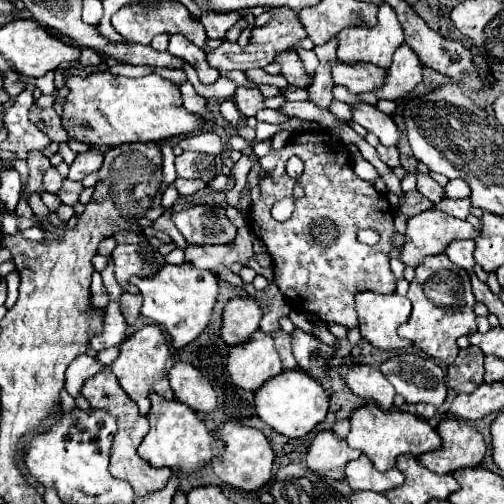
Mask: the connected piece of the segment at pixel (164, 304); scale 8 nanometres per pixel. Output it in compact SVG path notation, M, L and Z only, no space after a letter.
M192 263L182 265L166 265L152 277L132 277L132 285L140 289L142 309L140 315L148 317L156 325L162 327L166 335L170 335L172 347L180 349L194 341L208 325L212 317L212 307L218 295L218 279L210 271L202 271L192 267Z

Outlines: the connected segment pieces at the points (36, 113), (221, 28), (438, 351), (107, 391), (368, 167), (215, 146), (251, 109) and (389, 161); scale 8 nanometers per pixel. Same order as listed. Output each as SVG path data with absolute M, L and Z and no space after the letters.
M32 103L28 117L30 117L32 123L36 123L36 127L40 127L40 131L44 131L44 133L46 133L50 139L54 139L56 143L66 143L66 141L68 141L68 135L66 135L66 131L62 129L60 117L58 117L58 113L54 111L54 107L42 109L42 107L38 107L36 103Z
M204 13L200 17L204 29L206 29L206 35L210 39L218 39L218 37L224 37L226 31L240 19L242 15L240 13Z
M446 255L426 257L416 267L416 277L408 289L408 299L412 301L412 315L408 323L398 327L398 335L412 341L412 345L428 357L450 365L458 355L456 339L478 331L474 313L476 299L472 295L468 273L462 267L456 267Z
M106 367L102 373L88 378L82 385L82 395L88 399L88 403L92 407L102 407L104 411L112 411L112 415L116 415L118 421L118 433L112 445L112 459L110 459L110 473L118 479L124 479L132 485L132 489L140 495L146 493L154 493L158 489L164 489L172 471L168 467L152 467L148 461L144 461L138 455L138 445L142 443L144 435L148 433L148 419L144 415L140 415L136 403L132 403L132 399L128 399L128 395L124 395L122 387L118 385L118 379L112 375L110 367Z
M357 154L353 157L352 168L358 177L366 181L374 182L380 177L376 169L367 160L365 160L361 154Z
M202 131L196 135L182 137L178 145L184 151L198 151L198 153L208 153L208 155L218 155L222 151L222 141L214 131Z
M238 87L234 93L234 103L240 109L244 117L254 117L256 111L260 111L264 97L258 91L258 87Z
M378 145L376 147L378 149L378 155L380 155L380 159L388 165L388 167L398 167L400 165L400 153L398 153L398 149L396 147L384 147L384 145Z

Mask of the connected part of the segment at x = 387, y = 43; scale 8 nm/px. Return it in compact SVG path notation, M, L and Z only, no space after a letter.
M380 5L378 9L378 23L376 27L368 29L368 27L346 27L340 35L338 35L338 59L340 63L348 63L348 65L356 65L356 63L372 63L376 67L384 67L388 69L392 63L392 55L394 51L404 43L404 33L402 33L402 25L394 13L394 9L390 5Z

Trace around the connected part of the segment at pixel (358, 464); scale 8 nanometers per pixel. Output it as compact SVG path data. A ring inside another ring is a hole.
M360 455L358 459L350 461L344 469L346 481L352 487L352 491L376 491L376 493L386 493L398 485L404 483L404 475L392 467L384 473L376 471L372 461L366 455Z

